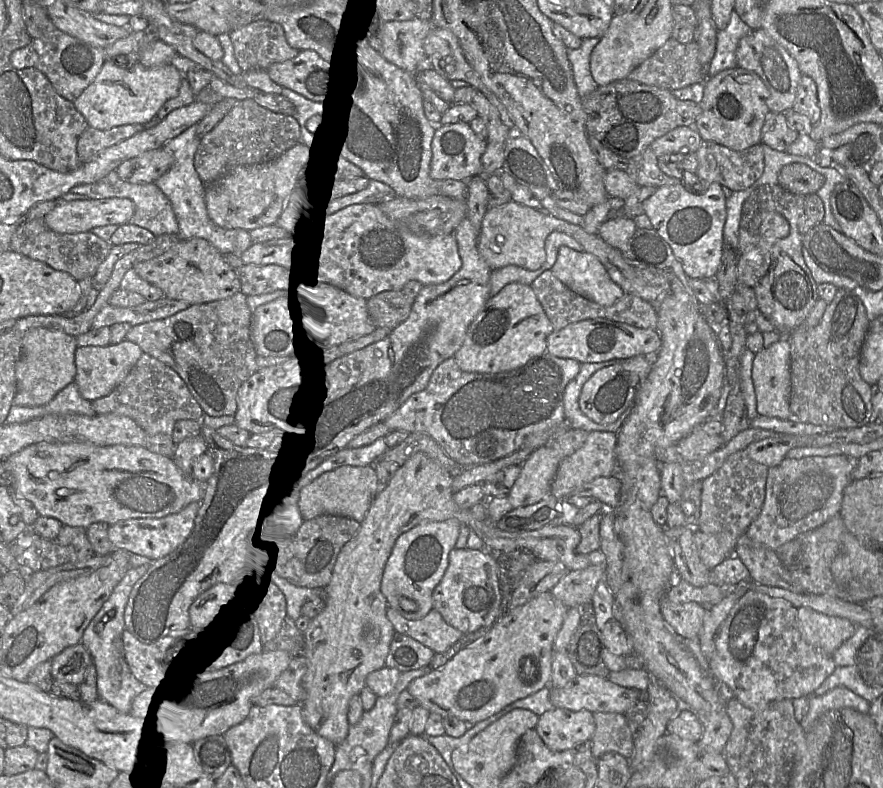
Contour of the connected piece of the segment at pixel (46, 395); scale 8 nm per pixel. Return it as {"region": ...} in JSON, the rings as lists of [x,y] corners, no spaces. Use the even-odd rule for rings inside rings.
{"region":[[[33,328],[22,339],[22,355],[15,367],[16,394],[13,405],[37,407],[50,402],[76,376],[76,338],[62,331]]]}

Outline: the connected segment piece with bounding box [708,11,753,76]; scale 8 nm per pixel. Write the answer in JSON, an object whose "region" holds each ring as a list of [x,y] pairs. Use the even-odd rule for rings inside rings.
{"region":[[[733,11],[728,25],[716,34],[716,51],[708,67],[708,76],[737,67],[736,50],[740,40],[753,30]]]}

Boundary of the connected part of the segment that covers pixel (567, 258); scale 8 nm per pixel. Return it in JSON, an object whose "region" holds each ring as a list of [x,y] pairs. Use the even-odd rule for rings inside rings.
{"region":[[[561,246],[551,271],[570,290],[602,306],[611,306],[625,295],[624,290],[610,278],[601,261],[588,252]]]}

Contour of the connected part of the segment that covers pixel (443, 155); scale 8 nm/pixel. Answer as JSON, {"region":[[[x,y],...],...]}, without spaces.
{"region":[[[468,123],[436,125],[431,145],[431,178],[434,180],[468,180],[473,176],[480,175],[481,157],[487,145],[487,141],[479,137]]]}

